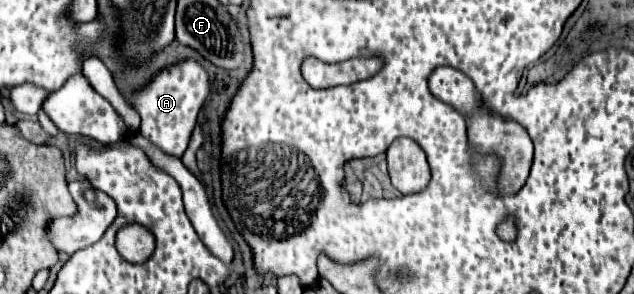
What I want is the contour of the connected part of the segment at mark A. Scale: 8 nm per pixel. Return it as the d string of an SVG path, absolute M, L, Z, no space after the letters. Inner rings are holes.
M184 60L156 74L152 82L134 98L136 110L142 118L142 124L140 124L142 136L148 138L152 144L156 144L160 150L164 150L166 154L180 158L188 148L190 134L196 126L198 112L208 96L208 90L210 90L208 74L194 60Z

